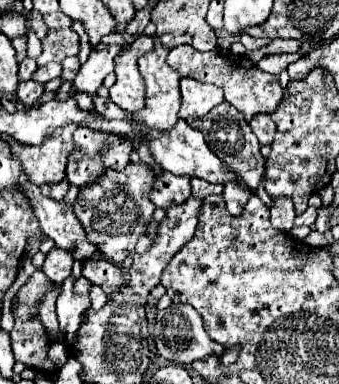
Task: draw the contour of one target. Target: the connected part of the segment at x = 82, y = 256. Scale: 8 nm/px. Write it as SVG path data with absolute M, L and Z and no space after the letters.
M23 175L23 183L27 183L27 197L35 207L35 215L39 219L41 231L49 235L57 247L73 249L73 255L77 261L91 259L95 253L95 247L87 243L83 225L75 217L73 209L65 201L55 201L51 197L41 195L39 187L29 183L25 175Z

